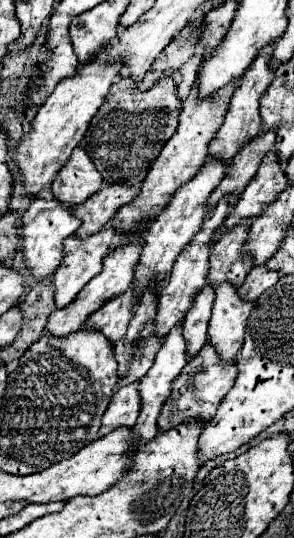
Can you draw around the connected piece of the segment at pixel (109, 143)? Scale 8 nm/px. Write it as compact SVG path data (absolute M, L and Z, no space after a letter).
M121 78L109 88L105 102L93 116L89 130L81 140L81 148L87 152L87 156L91 156L105 182L139 186L165 142L175 134L181 112L179 108L181 102L171 78L161 78L147 92L139 92L133 80Z

